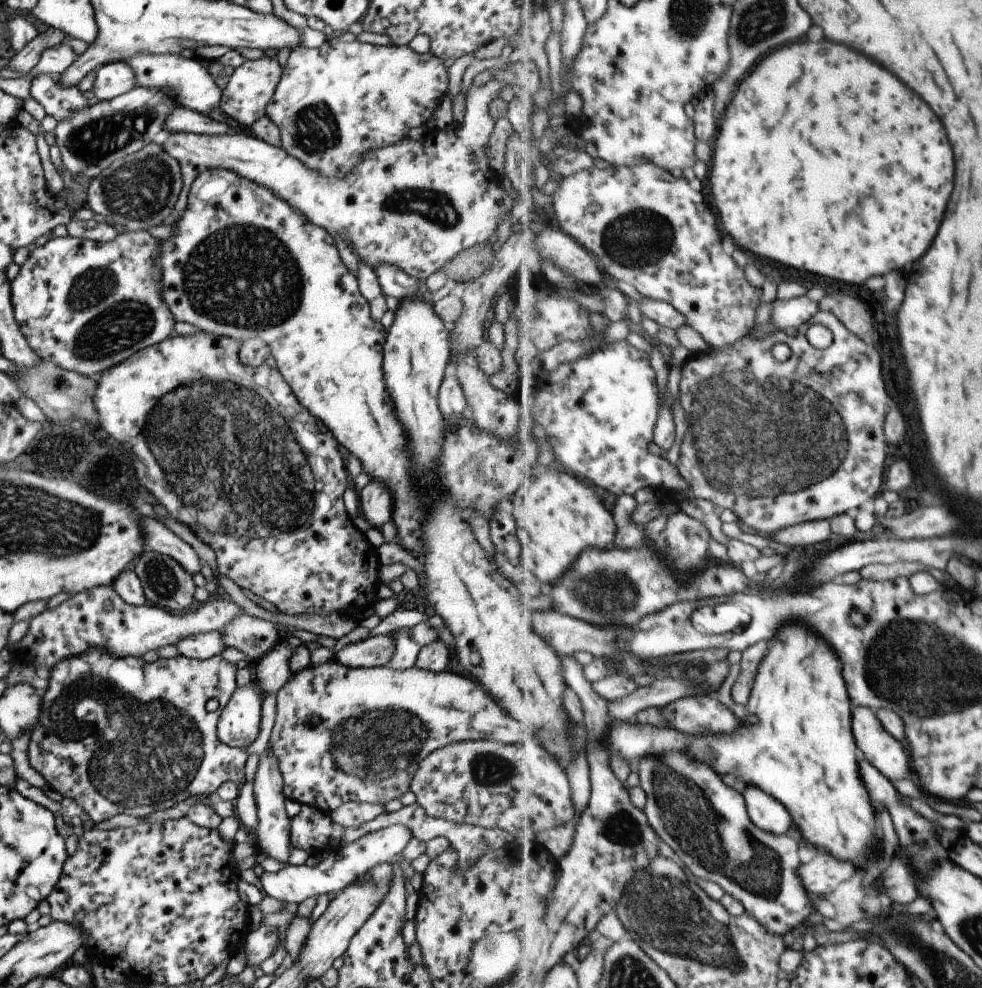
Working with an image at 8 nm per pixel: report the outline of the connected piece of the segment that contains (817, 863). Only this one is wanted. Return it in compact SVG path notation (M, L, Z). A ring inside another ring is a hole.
M819 854L811 864L803 864L797 874L812 897L821 897L837 890L845 880L851 880L857 874L857 866L845 864L833 854Z

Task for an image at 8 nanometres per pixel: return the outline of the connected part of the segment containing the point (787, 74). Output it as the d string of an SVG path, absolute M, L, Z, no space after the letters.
M829 40L823 42L797 42L775 50L769 58L757 64L757 70L741 82L739 90L728 105L720 122L719 133L713 142L713 163L707 172L707 183L712 204L721 222L721 230L739 248L768 258L787 267L805 270L817 276L833 278L847 284L863 284L871 276L883 276L891 270L899 270L909 262L921 258L931 248L931 238L937 236L947 212L947 204L955 190L955 156L947 138L945 126L911 88L907 88L895 74L877 64L873 58Z

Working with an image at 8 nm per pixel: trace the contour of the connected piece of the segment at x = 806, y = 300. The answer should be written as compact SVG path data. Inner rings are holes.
M809 296L780 300L776 299L771 306L770 321L781 331L787 328L797 330L811 321L811 318L820 312L820 302L811 300Z

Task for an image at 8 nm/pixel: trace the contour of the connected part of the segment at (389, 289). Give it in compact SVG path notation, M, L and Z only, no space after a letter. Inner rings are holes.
M377 266L373 268L373 272L377 277L381 294L385 297L393 297L399 301L399 298L403 299L403 296L409 296L419 288L419 281L393 266Z

